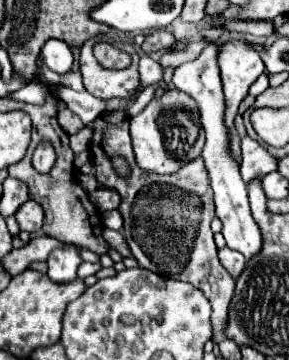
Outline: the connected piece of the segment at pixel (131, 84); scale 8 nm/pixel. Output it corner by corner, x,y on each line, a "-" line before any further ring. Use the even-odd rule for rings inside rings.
95,36
95,38
87,40
81,46
83,86
85,86
87,92
91,92
93,96
97,96
101,100
111,100
111,98
133,100
133,96
137,94
137,90
141,86
137,66
139,66
139,56
137,56
137,52
135,52
135,48
131,44
109,40
105,36
-
97,42
111,42
113,46
125,50
127,54
131,54
131,58
133,58
131,66
125,68
125,70
107,70
107,68
103,68
93,56
93,46

